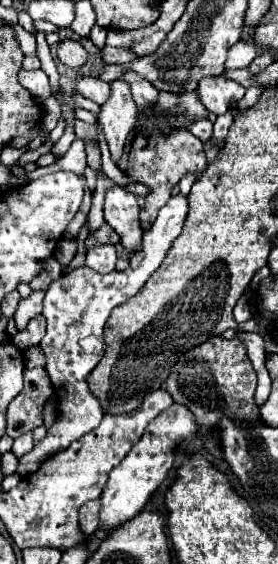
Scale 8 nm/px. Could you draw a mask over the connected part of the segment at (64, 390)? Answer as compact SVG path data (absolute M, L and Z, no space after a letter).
M177 193L175 197L171 197L167 205L159 211L153 227L145 231L143 249L131 259L131 265L125 271L111 271L107 275L101 275L83 265L51 281L43 299L43 315L47 319L47 333L39 345L47 357L45 369L55 389L57 419L53 427L47 431L47 437L19 459L19 467L17 467L19 475L37 471L37 467L47 457L51 457L53 453L61 449L67 449L75 439L93 431L101 423L103 419L101 405L97 397L91 395L85 383L85 377L93 371L93 367L99 363L99 359L105 353L103 325L109 319L111 311L117 305L129 301L143 287L143 283L151 277L151 273L161 265L173 239L181 233L187 211L189 211L189 203L185 195Z

